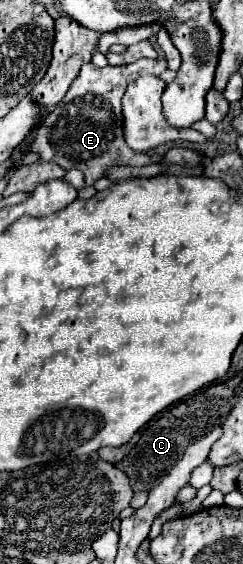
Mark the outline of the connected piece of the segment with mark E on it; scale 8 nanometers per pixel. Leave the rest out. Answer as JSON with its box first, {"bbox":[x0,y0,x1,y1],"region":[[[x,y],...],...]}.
{"bbox":[31,58,167,186],"region":[[[147,58],[127,66],[97,68],[95,64],[83,64],[79,76],[71,84],[65,98],[55,106],[55,110],[47,116],[47,120],[39,128],[35,142],[31,144],[31,150],[37,152],[41,160],[53,160],[65,170],[71,168],[81,170],[85,174],[87,186],[93,186],[97,180],[101,180],[113,166],[157,164],[161,160],[159,156],[135,152],[125,144],[121,98],[129,82],[147,74],[159,76],[161,72],[165,72],[165,68],[167,68],[165,60],[147,60]]]}

